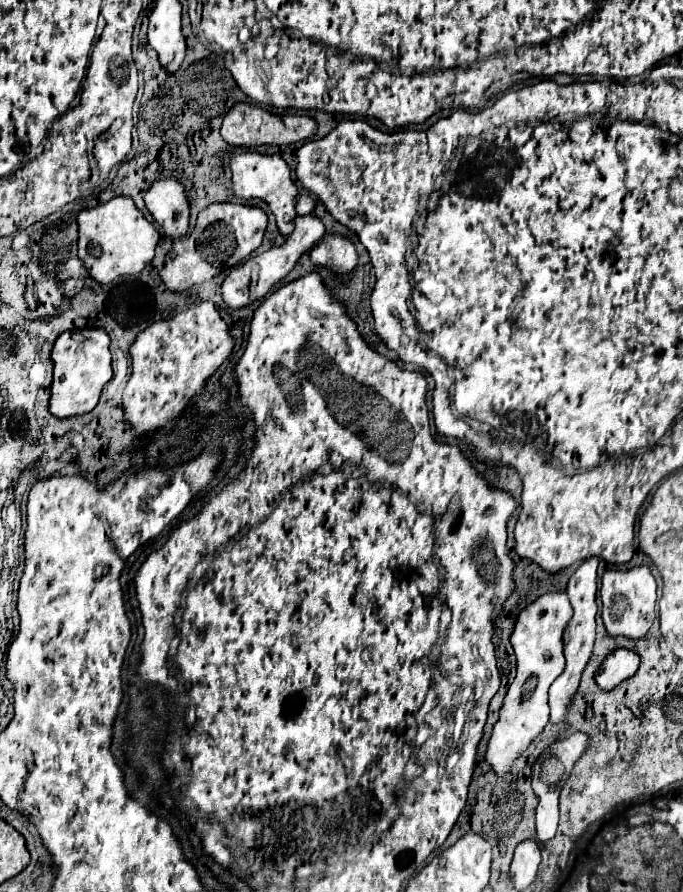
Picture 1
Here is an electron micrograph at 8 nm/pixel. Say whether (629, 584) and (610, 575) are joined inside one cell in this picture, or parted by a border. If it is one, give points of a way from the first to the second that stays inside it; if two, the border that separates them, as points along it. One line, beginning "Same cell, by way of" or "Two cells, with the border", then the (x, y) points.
Same cell, by way of (612, 575)

